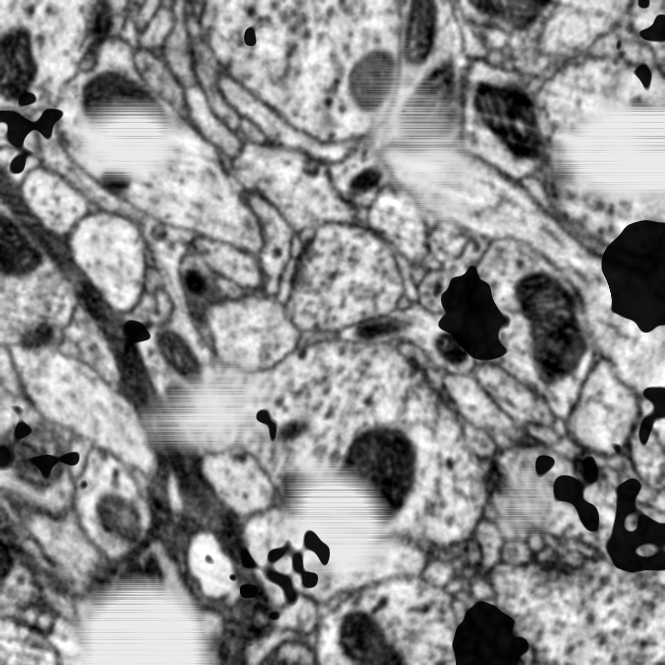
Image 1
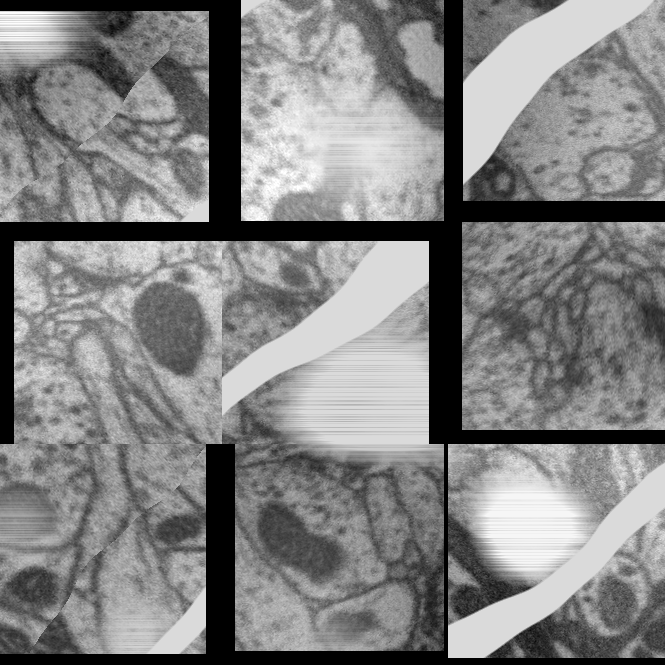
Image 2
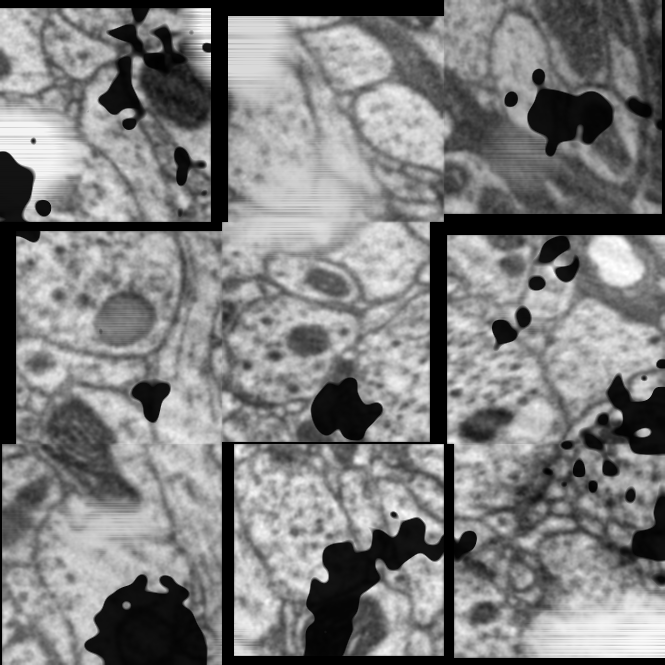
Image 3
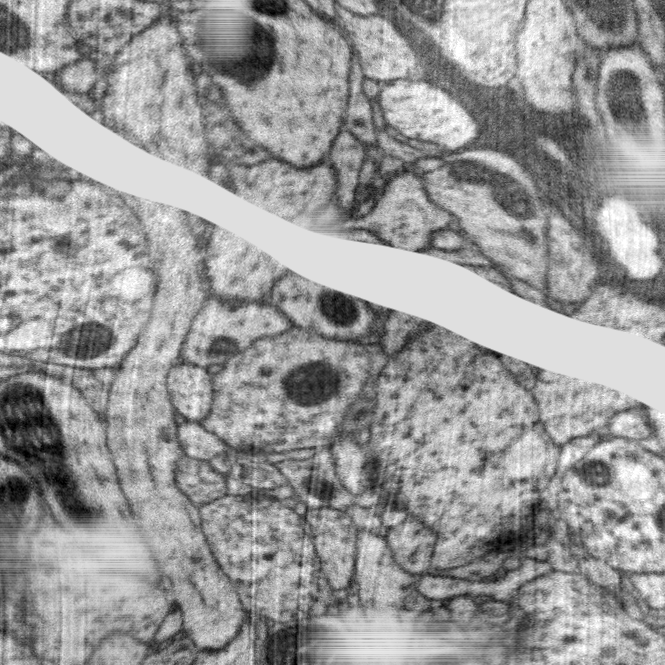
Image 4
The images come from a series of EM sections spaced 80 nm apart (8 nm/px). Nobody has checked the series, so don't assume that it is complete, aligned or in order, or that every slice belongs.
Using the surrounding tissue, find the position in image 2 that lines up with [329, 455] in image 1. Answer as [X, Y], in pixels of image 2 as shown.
[291, 165]

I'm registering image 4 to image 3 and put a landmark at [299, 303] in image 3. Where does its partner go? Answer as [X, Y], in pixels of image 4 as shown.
[291, 329]

